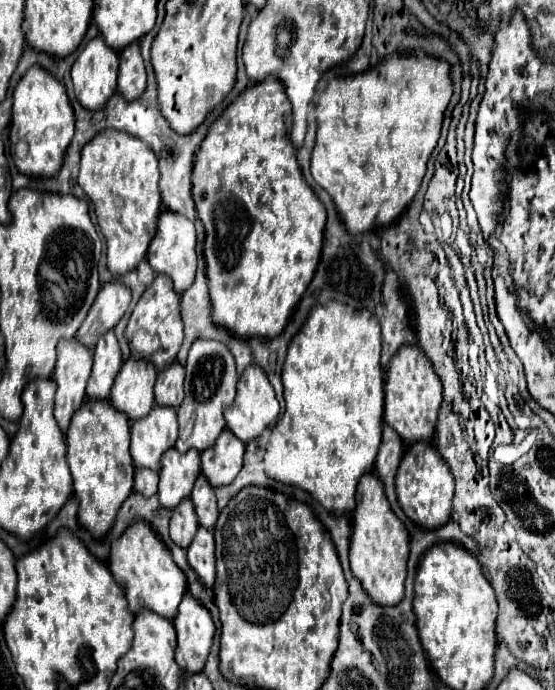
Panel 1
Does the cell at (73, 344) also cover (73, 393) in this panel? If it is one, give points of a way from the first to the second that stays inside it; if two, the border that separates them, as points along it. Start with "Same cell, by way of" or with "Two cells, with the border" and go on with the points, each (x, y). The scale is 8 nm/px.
Same cell, by way of (70, 369)

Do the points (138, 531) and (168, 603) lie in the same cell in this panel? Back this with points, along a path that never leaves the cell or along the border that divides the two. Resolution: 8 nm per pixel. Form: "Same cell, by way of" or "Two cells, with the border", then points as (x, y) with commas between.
Same cell, by way of (138, 552), (149, 566), (173, 584)

